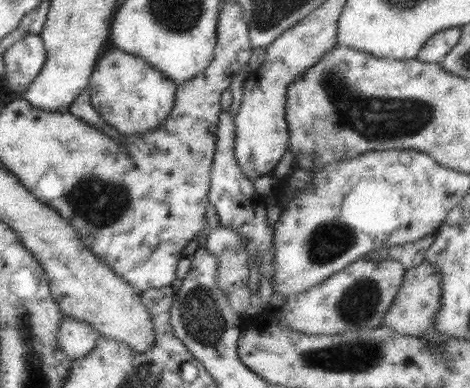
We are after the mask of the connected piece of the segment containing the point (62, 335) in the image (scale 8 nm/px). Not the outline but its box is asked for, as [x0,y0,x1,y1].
[57,317,100,364]

